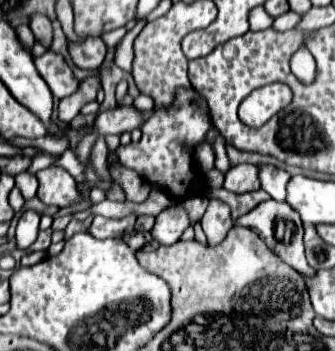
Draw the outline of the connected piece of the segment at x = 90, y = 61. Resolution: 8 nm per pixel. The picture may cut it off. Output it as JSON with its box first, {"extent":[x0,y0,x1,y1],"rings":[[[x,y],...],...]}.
{"extent":[67,39,107,71],"rings":[[[85,39],[77,43],[67,41],[67,49],[69,49],[69,57],[73,65],[79,69],[87,69],[87,71],[97,69],[103,63],[105,51],[107,51],[103,39]]]}

